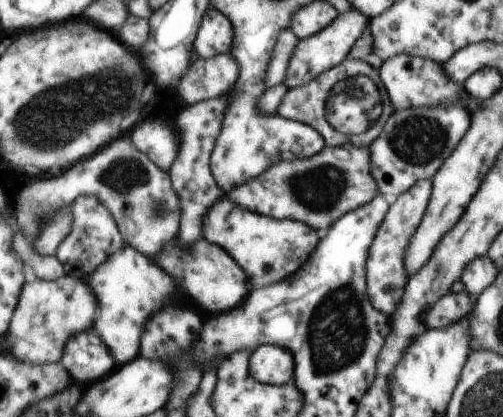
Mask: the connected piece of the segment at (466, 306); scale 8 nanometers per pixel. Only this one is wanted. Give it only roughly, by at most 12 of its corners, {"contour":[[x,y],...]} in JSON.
{"contour":[[447,293],[425,315],[425,328],[466,319],[475,299]]}

